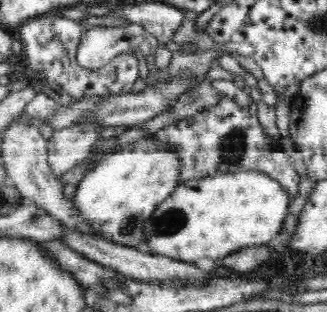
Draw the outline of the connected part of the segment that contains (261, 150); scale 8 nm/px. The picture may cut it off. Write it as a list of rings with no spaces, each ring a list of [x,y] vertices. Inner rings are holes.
[[[214,74],[210,86],[221,100],[213,108],[193,113],[186,119],[181,119],[155,132],[153,137],[169,146],[169,150],[177,152],[182,170],[179,184],[201,178],[221,174],[233,174],[238,171],[263,172],[273,180],[283,184],[284,189],[292,198],[299,194],[301,176],[291,166],[291,159],[279,148],[276,134],[269,134],[261,126],[258,119],[258,104],[244,89],[237,88],[233,80],[225,74]]]

